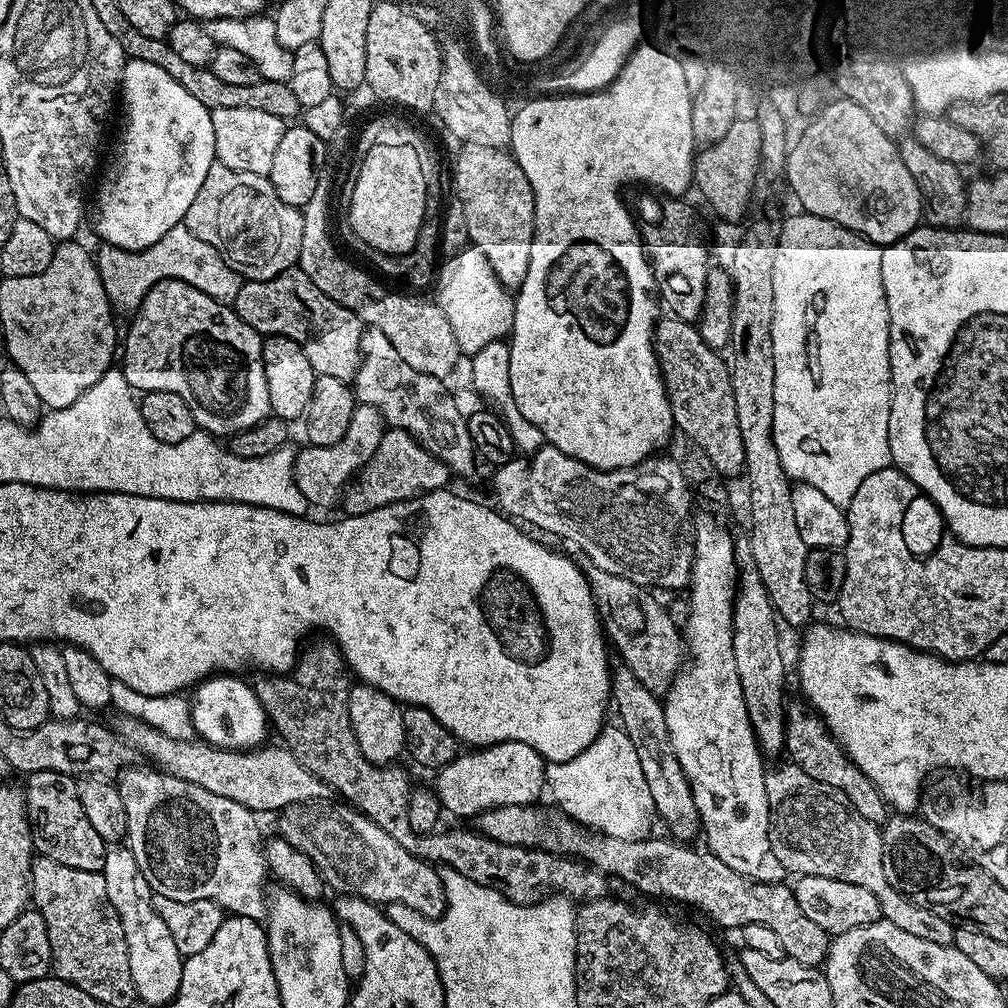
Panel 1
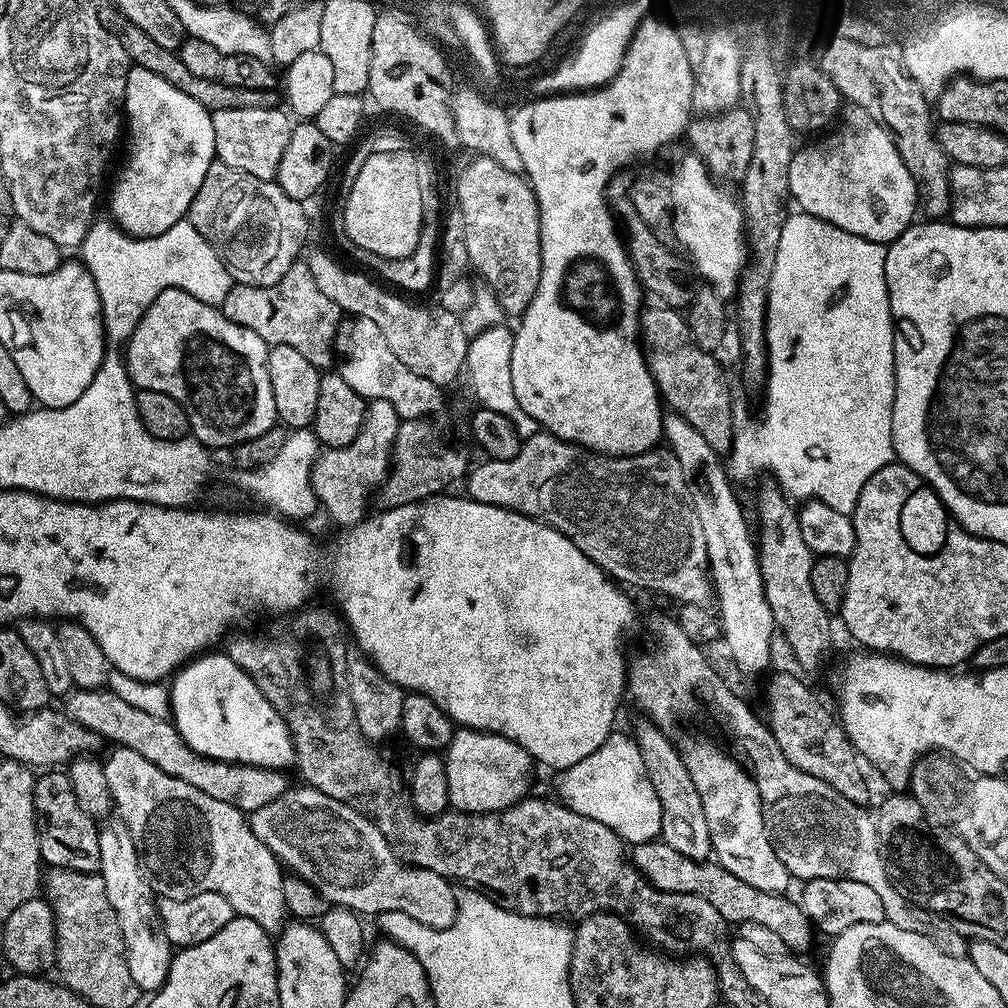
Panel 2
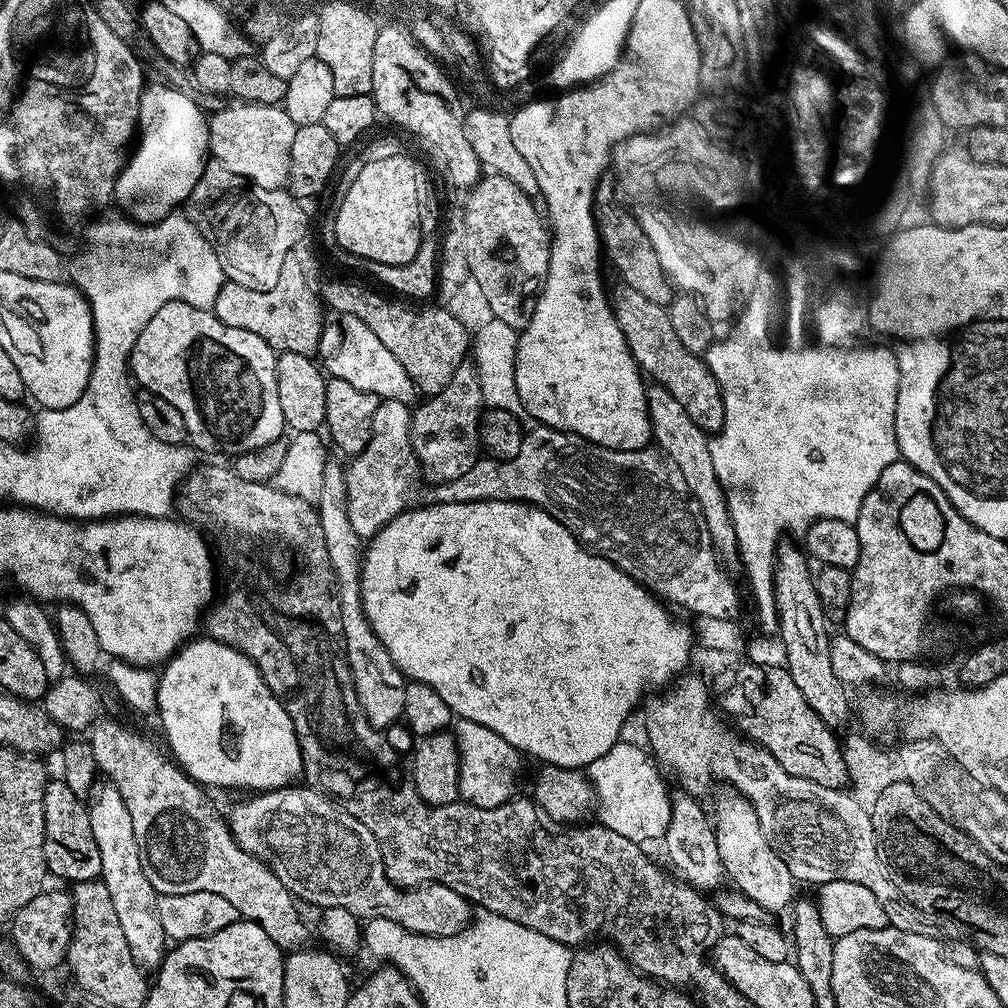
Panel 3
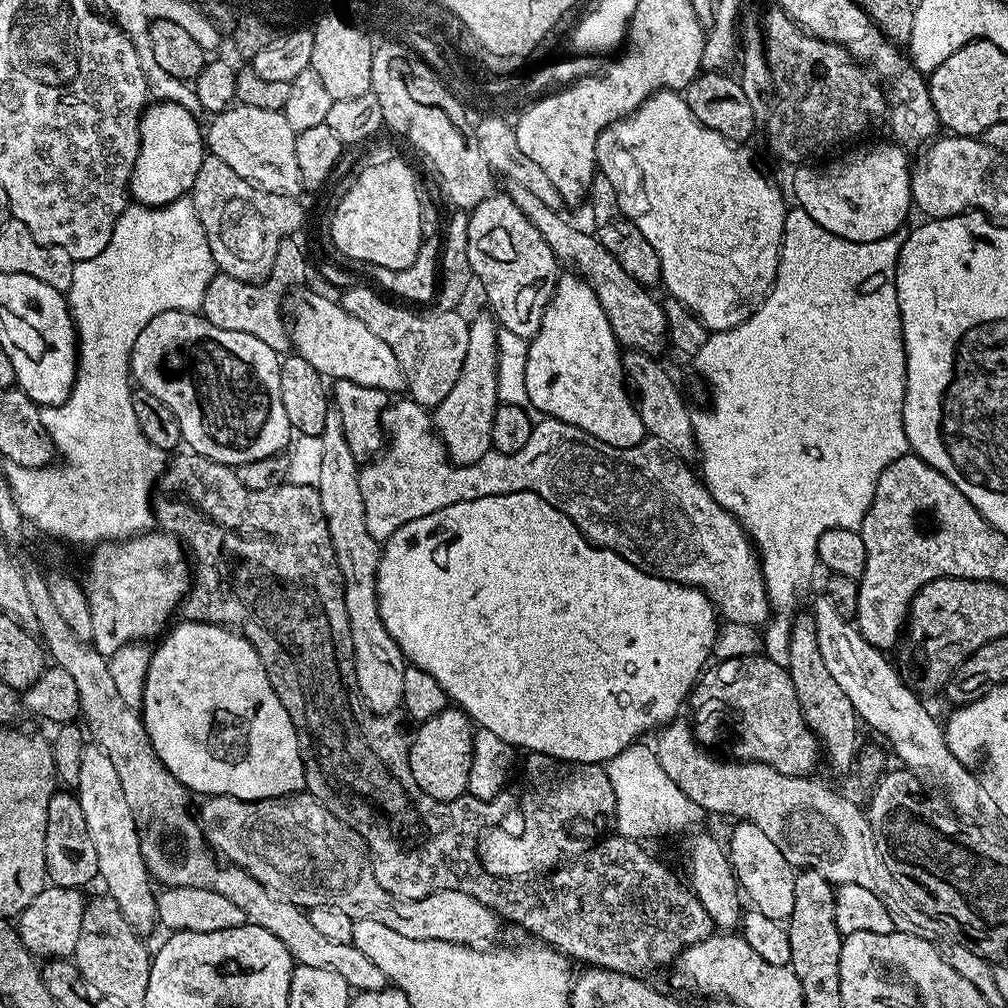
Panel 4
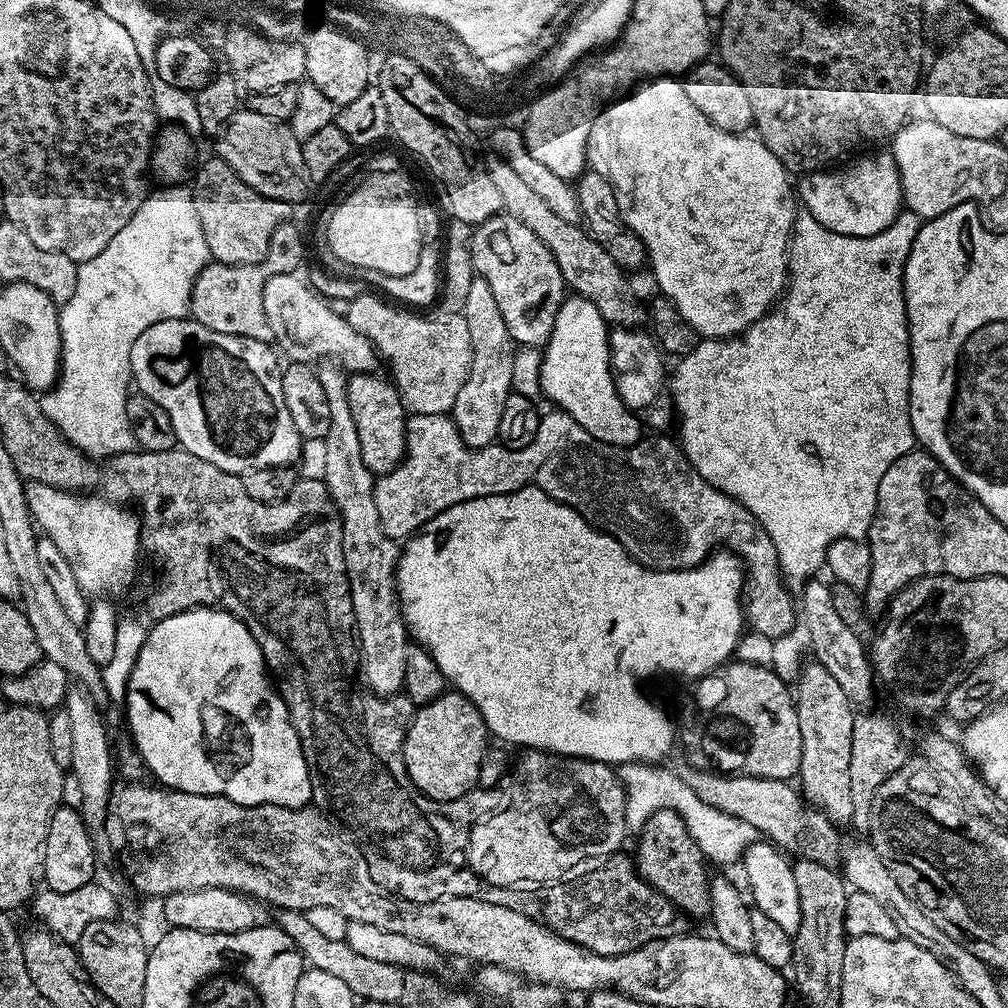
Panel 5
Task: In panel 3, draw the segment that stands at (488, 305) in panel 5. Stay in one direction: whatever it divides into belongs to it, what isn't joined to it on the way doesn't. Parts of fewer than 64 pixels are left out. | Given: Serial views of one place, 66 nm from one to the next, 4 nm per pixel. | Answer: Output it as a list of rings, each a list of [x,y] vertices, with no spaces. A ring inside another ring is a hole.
[[[465,358],[448,385],[425,401],[425,404],[417,403],[412,414],[412,449],[421,473],[427,479],[429,476],[433,485],[449,484],[451,480],[462,478],[462,474],[482,458],[480,420],[486,405],[475,363]]]

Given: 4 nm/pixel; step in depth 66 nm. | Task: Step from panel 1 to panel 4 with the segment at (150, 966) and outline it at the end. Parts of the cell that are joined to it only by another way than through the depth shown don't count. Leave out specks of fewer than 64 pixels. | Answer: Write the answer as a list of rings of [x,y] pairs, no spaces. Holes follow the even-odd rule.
[[[95,742],[85,743],[82,750],[82,767],[78,769],[78,782],[74,795],[80,800],[82,814],[86,814],[86,830],[90,830],[90,838],[94,841],[94,850],[98,853],[99,879],[104,880],[107,895],[118,906],[122,918],[130,922],[137,934],[145,934],[152,927],[157,927],[156,898],[157,889],[148,875],[148,867],[142,858],[140,849],[140,829],[136,823],[136,815],[130,810],[130,802],[126,802],[126,794],[122,790],[110,757]]]

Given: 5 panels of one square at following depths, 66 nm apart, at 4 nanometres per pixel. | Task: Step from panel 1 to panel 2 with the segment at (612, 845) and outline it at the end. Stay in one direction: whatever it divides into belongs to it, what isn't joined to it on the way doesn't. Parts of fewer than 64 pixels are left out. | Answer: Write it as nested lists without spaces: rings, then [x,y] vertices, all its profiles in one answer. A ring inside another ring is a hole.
[[[649,842],[637,844],[631,849],[630,859],[632,865],[639,870],[654,885],[663,892],[681,892],[682,894],[698,894],[698,898],[706,898],[722,918],[726,918],[729,925],[739,926],[742,922],[759,922],[774,930],[782,942],[786,942],[789,953],[804,954],[812,948],[814,929],[804,909],[795,899],[787,900],[784,894],[757,890],[742,882],[742,878],[734,878],[730,870],[726,870],[719,862],[705,862],[686,858],[686,854],[678,854],[663,842]]]

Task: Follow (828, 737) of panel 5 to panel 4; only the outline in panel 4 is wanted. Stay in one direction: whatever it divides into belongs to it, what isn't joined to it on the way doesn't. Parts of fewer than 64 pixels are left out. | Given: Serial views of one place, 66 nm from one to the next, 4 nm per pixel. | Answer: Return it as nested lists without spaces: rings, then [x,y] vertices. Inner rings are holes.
[[[811,614],[797,615],[792,622],[790,634],[790,658],[787,665],[790,678],[794,682],[794,690],[798,694],[798,706],[802,710],[804,720],[822,745],[822,756],[836,772],[844,772],[855,765],[858,760],[858,749],[861,747],[859,736],[861,721],[858,719],[850,699],[834,682],[822,662],[821,651],[818,650],[815,634],[815,619]]]

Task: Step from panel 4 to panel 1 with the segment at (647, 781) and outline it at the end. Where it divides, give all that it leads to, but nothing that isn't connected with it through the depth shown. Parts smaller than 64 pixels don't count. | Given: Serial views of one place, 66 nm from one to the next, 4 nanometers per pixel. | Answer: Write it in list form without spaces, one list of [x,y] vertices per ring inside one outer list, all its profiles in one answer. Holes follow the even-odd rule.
[[[605,726],[586,750],[566,762],[547,765],[547,791],[552,791],[555,807],[564,815],[584,825],[589,830],[604,833],[605,836],[623,840],[639,840],[649,835],[648,827],[656,816],[654,798],[650,798],[650,786],[646,786],[646,774],[642,774],[642,765],[638,763],[638,753],[624,729],[619,726]]]

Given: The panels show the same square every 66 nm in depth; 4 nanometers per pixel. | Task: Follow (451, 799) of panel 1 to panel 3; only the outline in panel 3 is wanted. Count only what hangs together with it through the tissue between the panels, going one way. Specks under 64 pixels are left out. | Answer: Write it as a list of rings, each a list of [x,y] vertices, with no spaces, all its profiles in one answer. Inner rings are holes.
[[[457,719],[453,723],[452,733],[457,740],[460,752],[460,795],[463,803],[480,806],[482,809],[494,809],[507,804],[517,793],[518,772],[524,762],[522,754],[500,734],[468,719]]]

